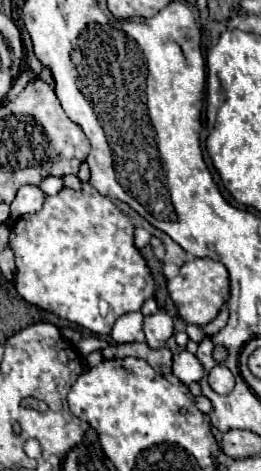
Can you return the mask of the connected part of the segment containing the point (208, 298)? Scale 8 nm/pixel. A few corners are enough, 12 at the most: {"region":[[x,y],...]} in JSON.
{"region":[[194,259],[168,281],[182,321],[204,327],[228,299],[222,263]]}

